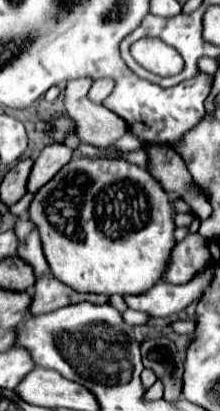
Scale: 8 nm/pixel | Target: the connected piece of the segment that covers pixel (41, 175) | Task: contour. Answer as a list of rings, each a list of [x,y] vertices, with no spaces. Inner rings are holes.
[[[61,143],[47,145],[35,159],[35,165],[29,175],[27,191],[35,193],[37,189],[41,189],[41,185],[49,183],[57,175],[57,171],[61,171],[61,165],[67,165],[71,159],[73,159],[73,149],[69,149],[67,145]]]

